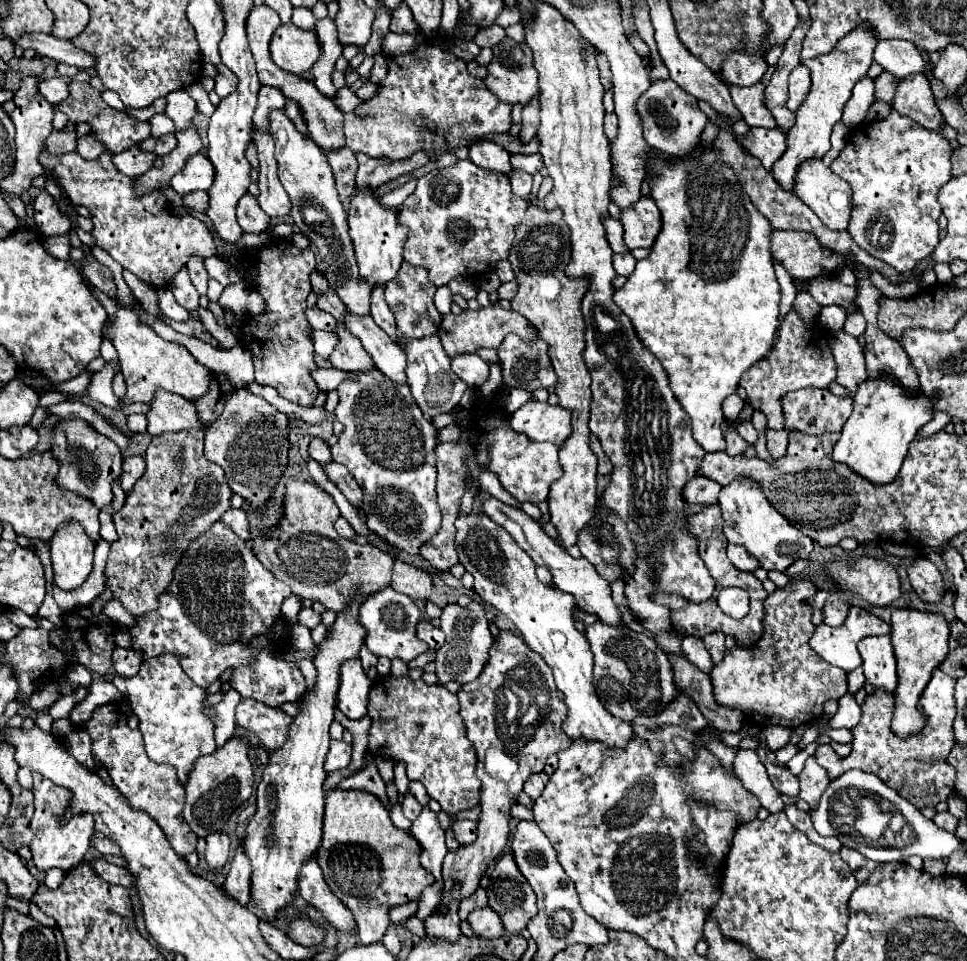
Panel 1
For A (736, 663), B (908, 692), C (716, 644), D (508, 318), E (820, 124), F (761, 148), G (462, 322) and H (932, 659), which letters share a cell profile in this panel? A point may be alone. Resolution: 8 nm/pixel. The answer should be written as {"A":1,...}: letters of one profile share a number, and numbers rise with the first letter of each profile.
{"A":1,"B":2,"C":3,"D":4,"E":5,"F":6,"G":4,"H":2}

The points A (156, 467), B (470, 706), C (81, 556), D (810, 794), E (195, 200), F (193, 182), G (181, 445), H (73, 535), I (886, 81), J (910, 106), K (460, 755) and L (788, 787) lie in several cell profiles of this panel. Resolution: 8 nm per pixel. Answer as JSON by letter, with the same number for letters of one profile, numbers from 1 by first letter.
{"A":1,"B":2,"C":3,"D":4,"E":5,"F":6,"G":1,"H":3,"I":7,"J":8,"K":9,"L":10}

